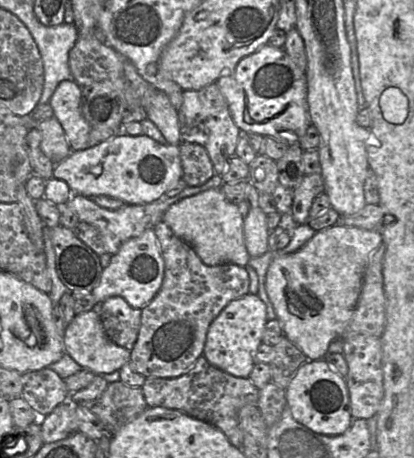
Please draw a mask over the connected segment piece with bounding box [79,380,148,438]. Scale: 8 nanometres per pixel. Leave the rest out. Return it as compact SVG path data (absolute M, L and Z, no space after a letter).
M120 380L108 383L96 399L83 401L79 405L100 419L105 436L109 438L148 407L141 387L129 387Z

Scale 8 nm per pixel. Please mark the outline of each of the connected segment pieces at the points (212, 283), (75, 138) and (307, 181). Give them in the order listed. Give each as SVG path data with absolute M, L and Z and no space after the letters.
M160 222L154 227L154 232L156 235L157 243L161 256L164 261L164 277L161 287L153 299L141 309L141 321L140 328L136 342L133 349L130 352L130 363L133 369L144 376L145 378L177 378L185 373L187 373L191 367L194 365L196 360L203 355L204 344L206 341L206 334L208 328L212 321L217 317L217 315L226 307L232 300L235 300L247 293L249 293L249 276L245 267L238 266L235 264L221 264L216 266L207 266L201 259L197 256L195 251L191 248L189 244L178 238L173 231L164 223Z
M63 80L57 85L48 103L63 128L71 150L89 148L92 127L81 112L81 87L75 81Z
M321 173L305 175L293 189L291 216L297 225L308 223L310 207L314 199L323 192L325 186Z

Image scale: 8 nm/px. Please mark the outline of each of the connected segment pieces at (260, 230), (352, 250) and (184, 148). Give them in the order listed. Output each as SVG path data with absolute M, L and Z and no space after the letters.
M260 207L250 208L244 218L244 243L250 257L259 257L269 251L267 215Z
M339 221L316 232L299 250L275 257L271 261L266 273L266 293L284 336L296 345L308 360L324 360L330 343L345 334L359 300L370 256L382 243L380 232L344 225Z
M197 143L179 144L182 179L187 186L201 186L215 175L207 150Z

